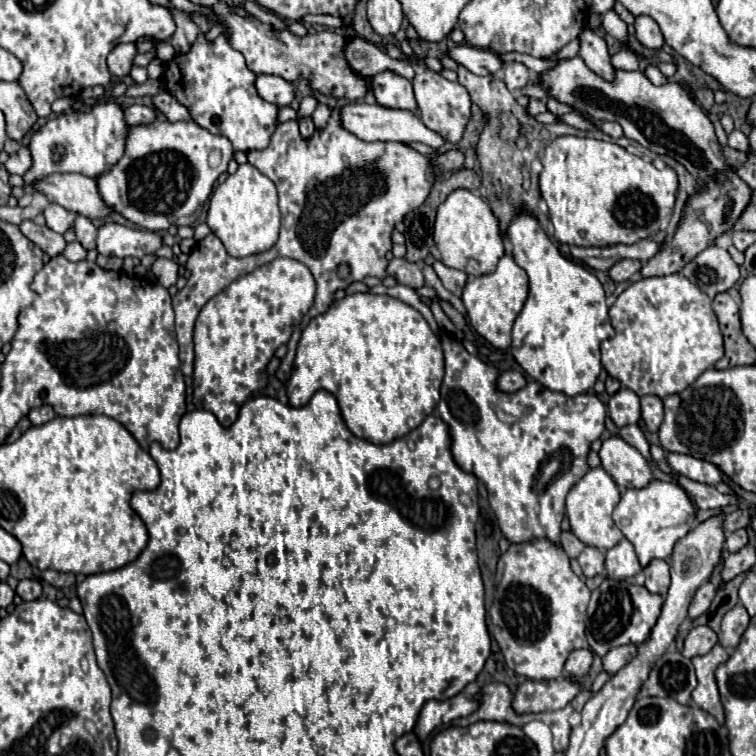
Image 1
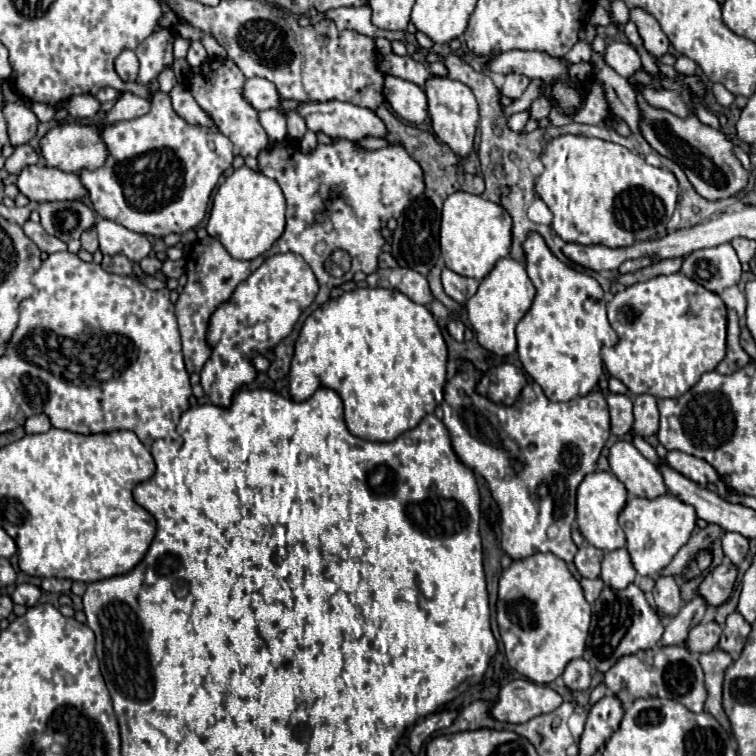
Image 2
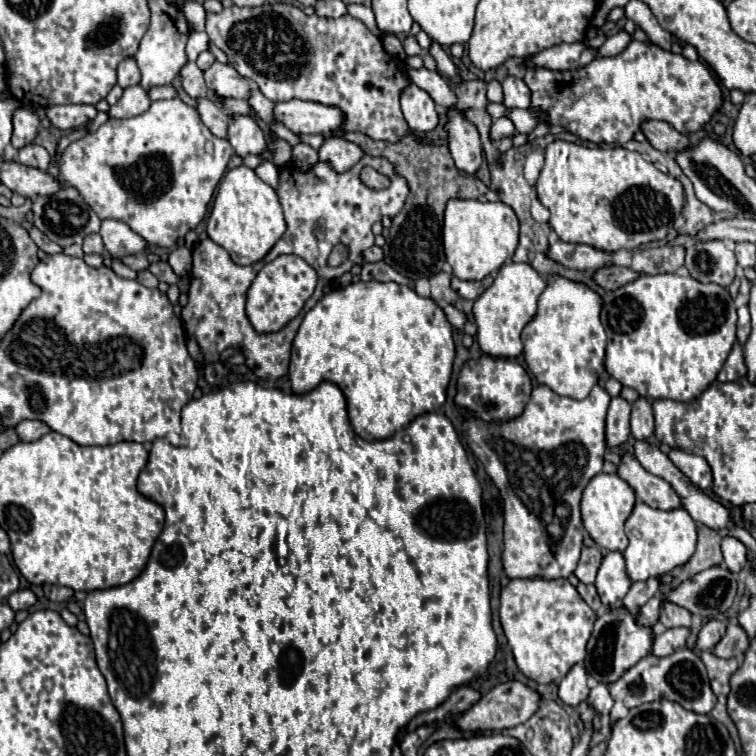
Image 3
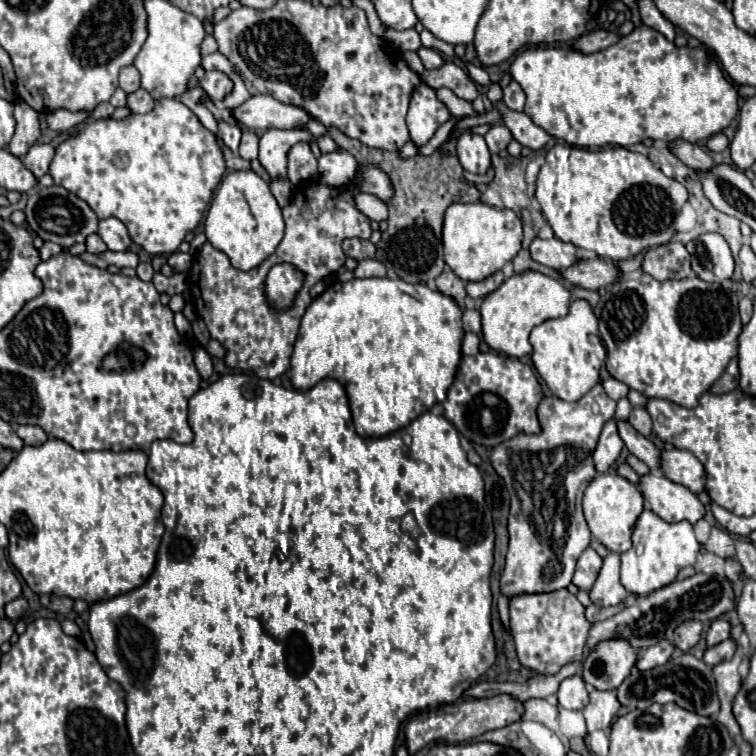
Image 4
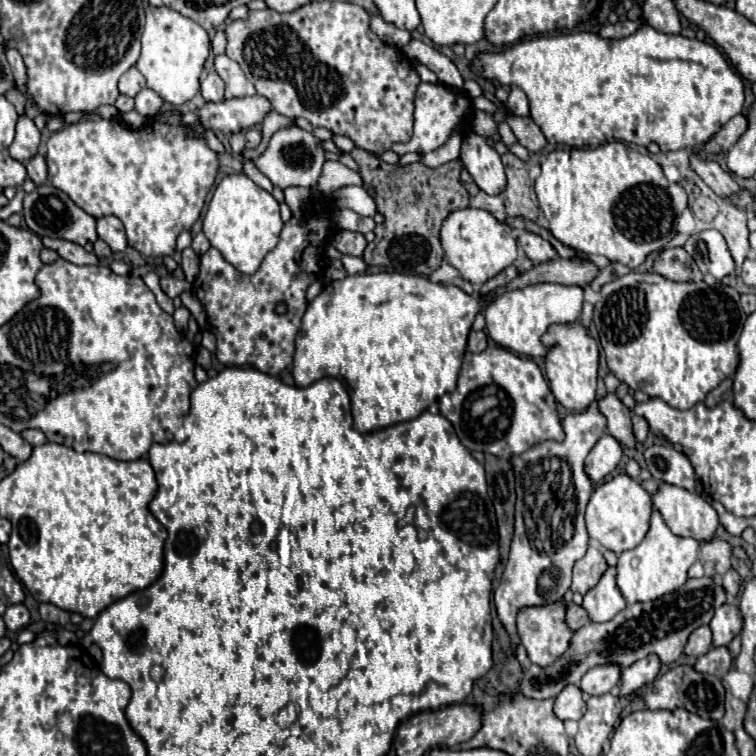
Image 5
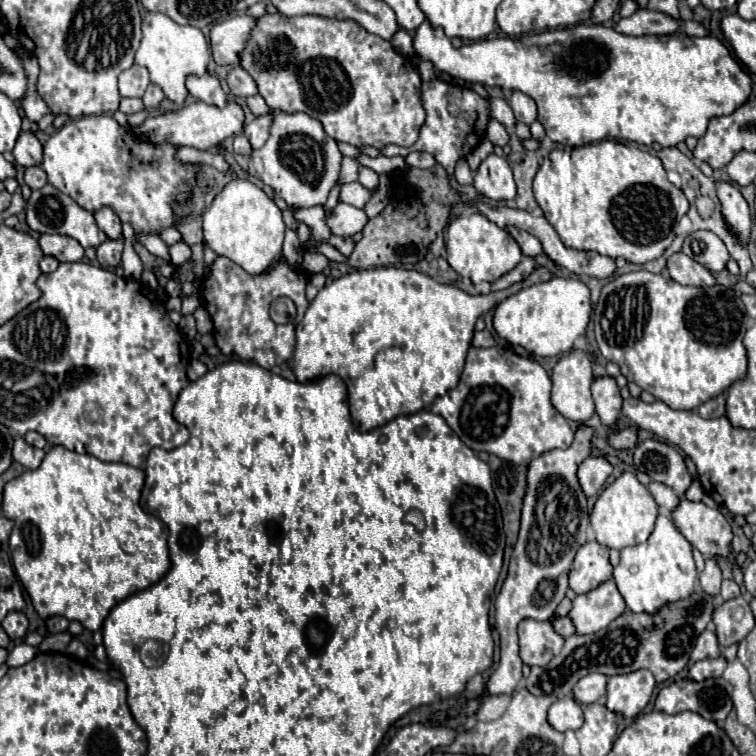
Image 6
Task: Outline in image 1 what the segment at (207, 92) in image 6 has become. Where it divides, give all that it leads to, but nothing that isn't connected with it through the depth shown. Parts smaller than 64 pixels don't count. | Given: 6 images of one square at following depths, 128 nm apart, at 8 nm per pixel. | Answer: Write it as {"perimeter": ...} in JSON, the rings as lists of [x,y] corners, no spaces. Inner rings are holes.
{"perimeter":[[[258,76],[256,88],[264,100],[268,100],[276,106],[288,106],[296,94],[294,84],[280,76]]]}

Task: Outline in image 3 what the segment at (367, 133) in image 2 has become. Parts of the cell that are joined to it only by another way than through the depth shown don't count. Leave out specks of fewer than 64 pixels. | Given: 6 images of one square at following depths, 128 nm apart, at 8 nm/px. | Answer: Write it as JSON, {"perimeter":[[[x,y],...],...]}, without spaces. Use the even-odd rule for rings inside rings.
{"perimeter":[[[288,100],[278,102],[276,118],[282,120],[292,132],[302,134],[320,134],[332,136],[342,130],[344,114],[336,106],[324,106],[320,102],[304,102],[304,100]]]}

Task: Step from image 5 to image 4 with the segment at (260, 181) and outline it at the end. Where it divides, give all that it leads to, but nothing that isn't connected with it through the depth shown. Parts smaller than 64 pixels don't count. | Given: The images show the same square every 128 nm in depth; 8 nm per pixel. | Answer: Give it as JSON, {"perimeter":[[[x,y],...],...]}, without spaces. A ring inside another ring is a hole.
{"perimeter":[[[197,85],[196,87],[193,88],[192,87],[189,88],[185,93],[181,95],[180,97],[181,102],[186,106],[188,106],[188,108],[190,108],[194,112],[194,114],[197,115],[200,122],[205,128],[207,128],[211,132],[214,132],[214,134],[217,135],[217,123],[215,118],[205,106],[201,106],[199,104],[199,100],[198,102],[194,102],[194,100],[192,100],[192,98],[188,96],[188,92],[190,92],[190,90],[203,90],[203,89],[200,87],[200,85]],[[218,138],[218,144],[222,148],[222,152],[224,154],[226,166],[232,170],[249,170],[251,169],[250,161],[242,159],[239,155],[232,154],[231,150],[225,146],[224,142],[220,138]]]}

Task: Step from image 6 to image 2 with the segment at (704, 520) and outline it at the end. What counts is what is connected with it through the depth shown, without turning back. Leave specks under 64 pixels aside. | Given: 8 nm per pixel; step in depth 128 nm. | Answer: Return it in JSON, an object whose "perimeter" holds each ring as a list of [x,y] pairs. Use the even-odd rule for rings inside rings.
{"perimeter":[[[618,440],[608,452],[612,474],[628,486],[628,496],[656,498],[666,494],[664,478],[658,468],[648,462],[628,440]]]}

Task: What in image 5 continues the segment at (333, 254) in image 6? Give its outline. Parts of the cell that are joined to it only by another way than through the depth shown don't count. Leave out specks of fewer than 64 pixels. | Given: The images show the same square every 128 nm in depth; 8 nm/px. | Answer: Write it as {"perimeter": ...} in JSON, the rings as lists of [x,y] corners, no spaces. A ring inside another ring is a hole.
{"perimeter":[[[344,256],[342,258],[342,262],[344,262],[344,268],[346,268],[346,272],[352,276],[352,274],[360,274],[360,272],[366,272],[370,266],[368,264],[364,264],[364,260],[362,258],[356,258],[356,256]]]}

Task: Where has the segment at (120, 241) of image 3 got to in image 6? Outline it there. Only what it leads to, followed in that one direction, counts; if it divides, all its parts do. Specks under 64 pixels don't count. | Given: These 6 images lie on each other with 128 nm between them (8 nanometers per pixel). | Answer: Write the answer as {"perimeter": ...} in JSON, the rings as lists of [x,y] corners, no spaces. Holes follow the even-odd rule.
{"perimeter":[[[100,208],[94,212],[94,218],[100,226],[100,230],[110,238],[110,240],[118,240],[122,236],[122,222],[120,218],[112,212],[112,208]]]}

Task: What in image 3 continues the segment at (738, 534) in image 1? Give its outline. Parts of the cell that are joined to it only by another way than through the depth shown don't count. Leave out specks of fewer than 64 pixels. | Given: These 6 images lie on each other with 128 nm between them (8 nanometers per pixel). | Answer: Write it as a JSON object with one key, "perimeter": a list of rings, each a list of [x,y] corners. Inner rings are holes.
{"perimeter":[[[726,536],[722,540],[722,554],[724,554],[726,568],[730,572],[734,572],[734,574],[738,574],[746,566],[746,562],[748,562],[746,546],[738,538],[734,538],[734,536]]]}

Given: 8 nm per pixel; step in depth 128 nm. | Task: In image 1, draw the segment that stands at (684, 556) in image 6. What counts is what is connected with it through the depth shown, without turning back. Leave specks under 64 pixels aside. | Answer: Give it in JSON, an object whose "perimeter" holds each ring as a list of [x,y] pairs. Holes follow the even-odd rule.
{"perimeter":[[[650,480],[648,486],[628,488],[622,494],[618,506],[614,508],[614,522],[636,548],[640,564],[646,566],[654,558],[670,558],[674,544],[684,538],[694,526],[694,506],[688,494],[678,484]]]}

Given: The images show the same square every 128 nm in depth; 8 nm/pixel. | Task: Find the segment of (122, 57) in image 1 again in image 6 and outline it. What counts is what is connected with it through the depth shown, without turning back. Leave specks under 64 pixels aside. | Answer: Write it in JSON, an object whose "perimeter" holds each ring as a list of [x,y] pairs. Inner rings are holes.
{"perimeter":[[[134,64],[132,68],[124,70],[118,76],[118,88],[120,88],[120,96],[136,96],[140,98],[144,94],[144,90],[148,88],[150,80],[148,80],[148,70],[144,66]]]}

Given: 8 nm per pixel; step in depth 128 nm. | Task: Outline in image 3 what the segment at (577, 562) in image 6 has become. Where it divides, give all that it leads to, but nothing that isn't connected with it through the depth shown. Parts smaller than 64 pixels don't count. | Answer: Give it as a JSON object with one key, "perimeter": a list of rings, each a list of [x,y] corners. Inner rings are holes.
{"perimeter":[[[598,546],[592,548],[582,548],[582,556],[578,560],[578,566],[574,570],[574,574],[578,576],[580,582],[584,584],[594,584],[596,580],[596,572],[600,568],[602,562],[602,550]]]}

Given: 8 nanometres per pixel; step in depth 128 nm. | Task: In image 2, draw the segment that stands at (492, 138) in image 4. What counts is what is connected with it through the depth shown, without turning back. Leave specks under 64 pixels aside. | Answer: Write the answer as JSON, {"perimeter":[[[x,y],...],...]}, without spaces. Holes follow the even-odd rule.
{"perimeter":[[[524,110],[524,112],[518,112],[518,114],[512,114],[512,116],[508,118],[508,126],[510,126],[512,130],[520,132],[520,130],[526,126],[528,118],[530,118],[530,110]]]}

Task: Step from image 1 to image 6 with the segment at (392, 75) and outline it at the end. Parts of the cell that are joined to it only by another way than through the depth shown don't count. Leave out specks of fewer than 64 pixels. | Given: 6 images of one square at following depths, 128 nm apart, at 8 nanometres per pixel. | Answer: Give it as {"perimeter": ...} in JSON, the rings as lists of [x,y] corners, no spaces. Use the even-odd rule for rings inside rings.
{"perimeter":[[[436,78],[436,80],[430,80],[430,82],[422,84],[422,106],[424,106],[424,112],[426,112],[426,120],[420,128],[418,140],[410,148],[388,144],[382,150],[382,154],[384,156],[398,156],[398,154],[408,156],[414,150],[424,150],[424,152],[430,152],[436,158],[436,162],[442,164],[446,168],[446,172],[452,176],[456,162],[460,158],[466,158],[470,154],[470,150],[476,148],[480,144],[480,140],[484,138],[486,124],[490,120],[490,114],[488,114],[490,104],[488,104],[488,100],[478,96],[474,90],[458,88],[458,86],[452,86],[452,84]],[[448,104],[458,106],[458,110],[460,110],[458,118],[448,112]]]}

